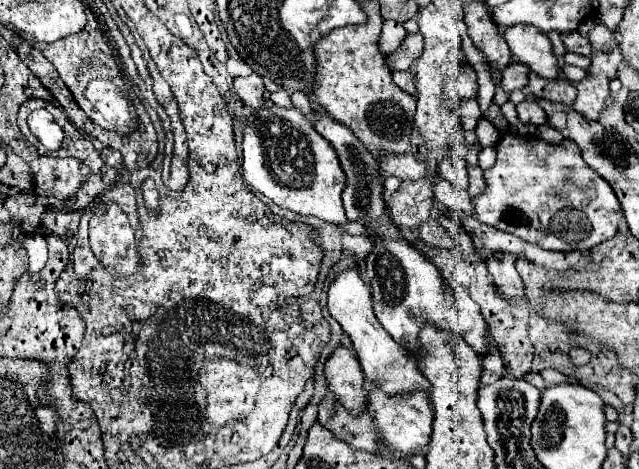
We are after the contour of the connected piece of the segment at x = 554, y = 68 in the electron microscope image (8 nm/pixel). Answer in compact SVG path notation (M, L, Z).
M523 24L509 26L505 30L505 40L517 62L527 64L533 72L549 80L561 76L561 64L551 50L551 42L539 28Z

